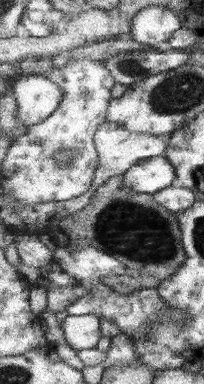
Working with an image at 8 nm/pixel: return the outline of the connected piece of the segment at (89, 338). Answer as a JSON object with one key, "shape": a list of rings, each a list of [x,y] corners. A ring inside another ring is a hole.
{"shape":[[[68,315],[62,322],[62,328],[67,342],[78,351],[97,348],[103,338],[101,320],[96,315]]]}

